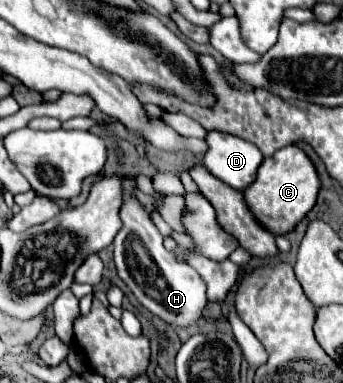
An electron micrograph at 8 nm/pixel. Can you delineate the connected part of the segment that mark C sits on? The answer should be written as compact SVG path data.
M285 146L261 162L255 182L245 190L245 200L253 214L257 214L257 218L261 218L273 234L283 234L291 232L297 222L307 216L307 212L315 206L319 190L321 180L307 154L299 146Z

